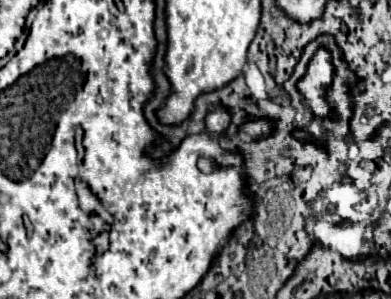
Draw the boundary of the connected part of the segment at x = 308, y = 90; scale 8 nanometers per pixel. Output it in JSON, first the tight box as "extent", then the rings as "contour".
{"extent":[296,48,336,120],"contour":[[[318,48],[308,62],[306,74],[298,80],[296,88],[302,94],[304,106],[310,110],[314,120],[334,120],[336,114],[326,100],[326,88],[332,84],[334,64],[332,54],[326,48]]]}

